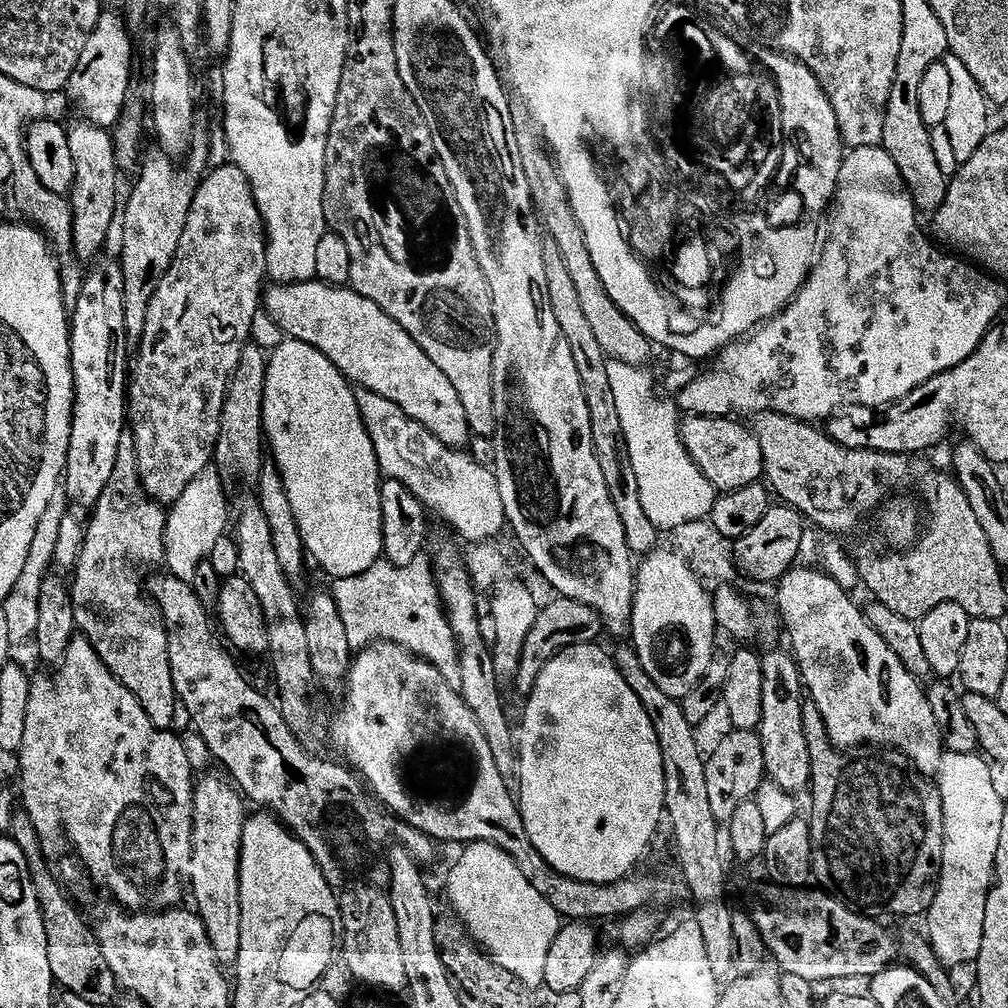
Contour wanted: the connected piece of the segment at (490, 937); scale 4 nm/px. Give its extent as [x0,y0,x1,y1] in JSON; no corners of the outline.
[448,844,562,990]

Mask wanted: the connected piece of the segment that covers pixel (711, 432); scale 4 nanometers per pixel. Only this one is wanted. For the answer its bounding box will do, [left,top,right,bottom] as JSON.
[680,416,764,494]

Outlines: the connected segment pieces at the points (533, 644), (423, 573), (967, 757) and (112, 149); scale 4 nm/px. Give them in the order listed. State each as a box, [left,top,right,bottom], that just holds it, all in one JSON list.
[[514,598,605,694],[330,554,462,694],[926,751,1006,970],[68,122,118,262]]

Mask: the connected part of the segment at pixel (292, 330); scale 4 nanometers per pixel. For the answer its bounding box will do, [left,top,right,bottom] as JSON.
[262,280,470,450]

